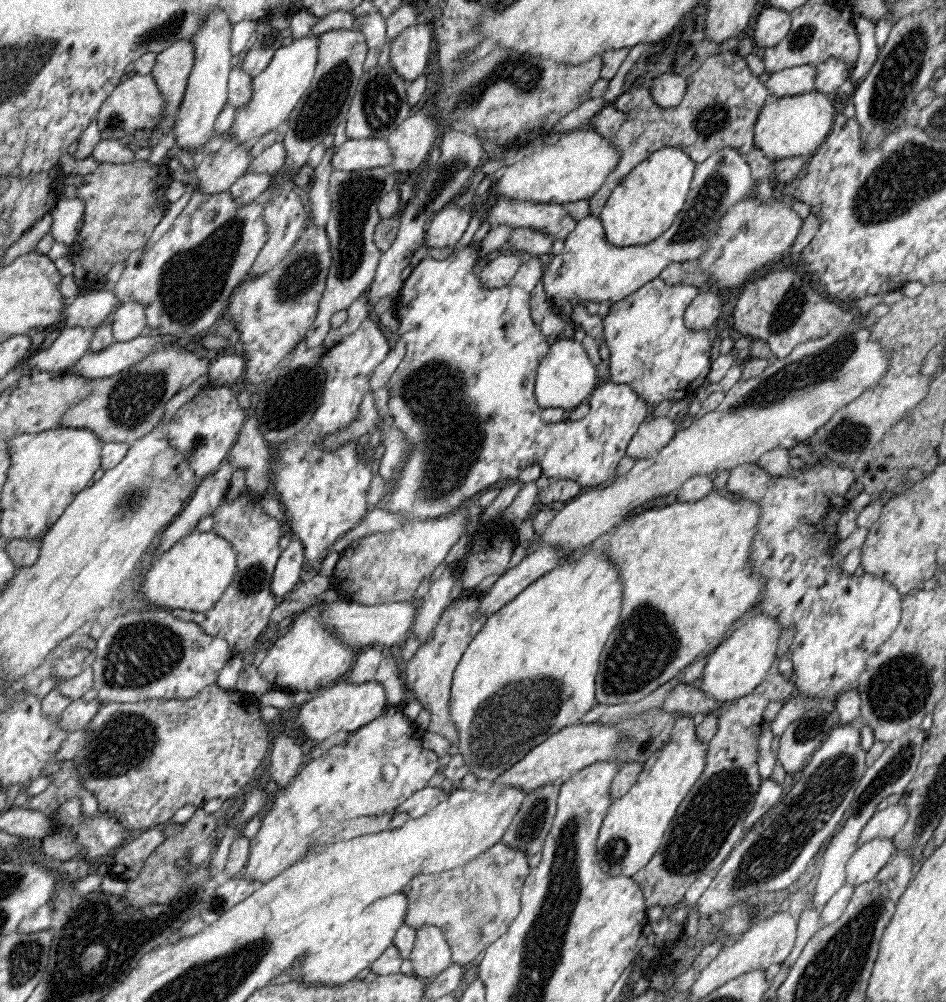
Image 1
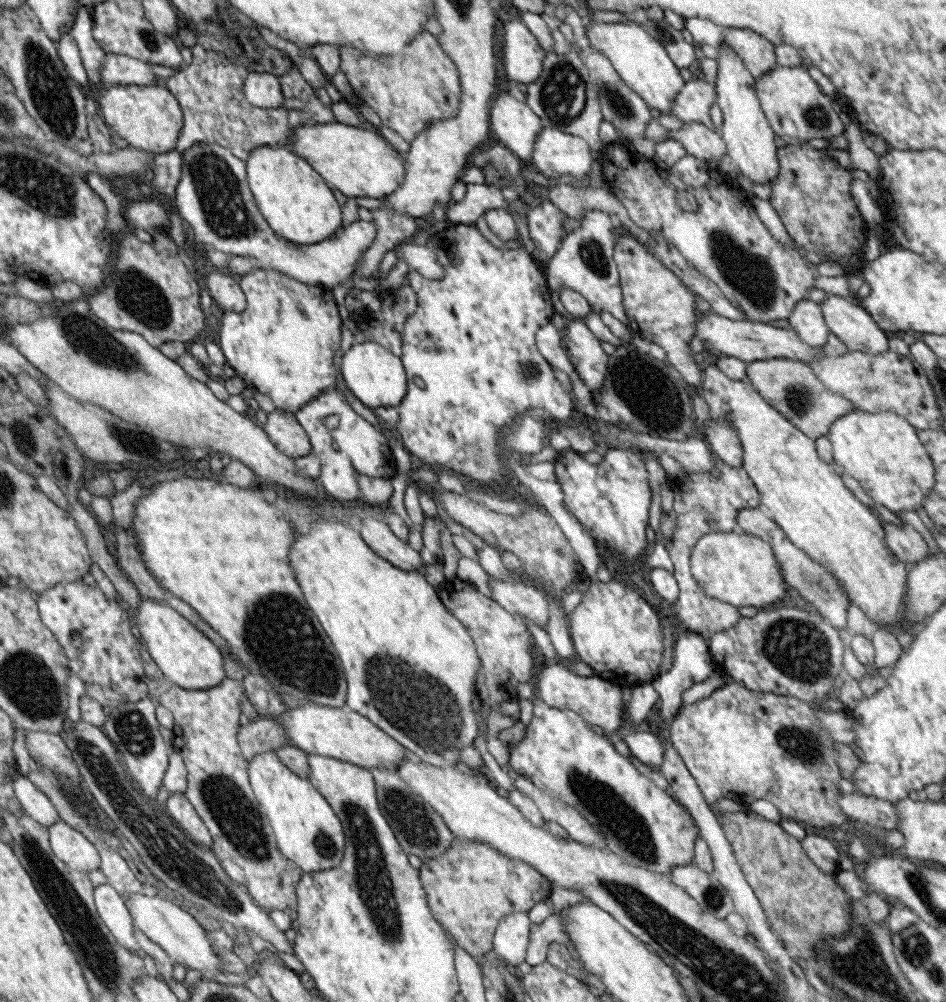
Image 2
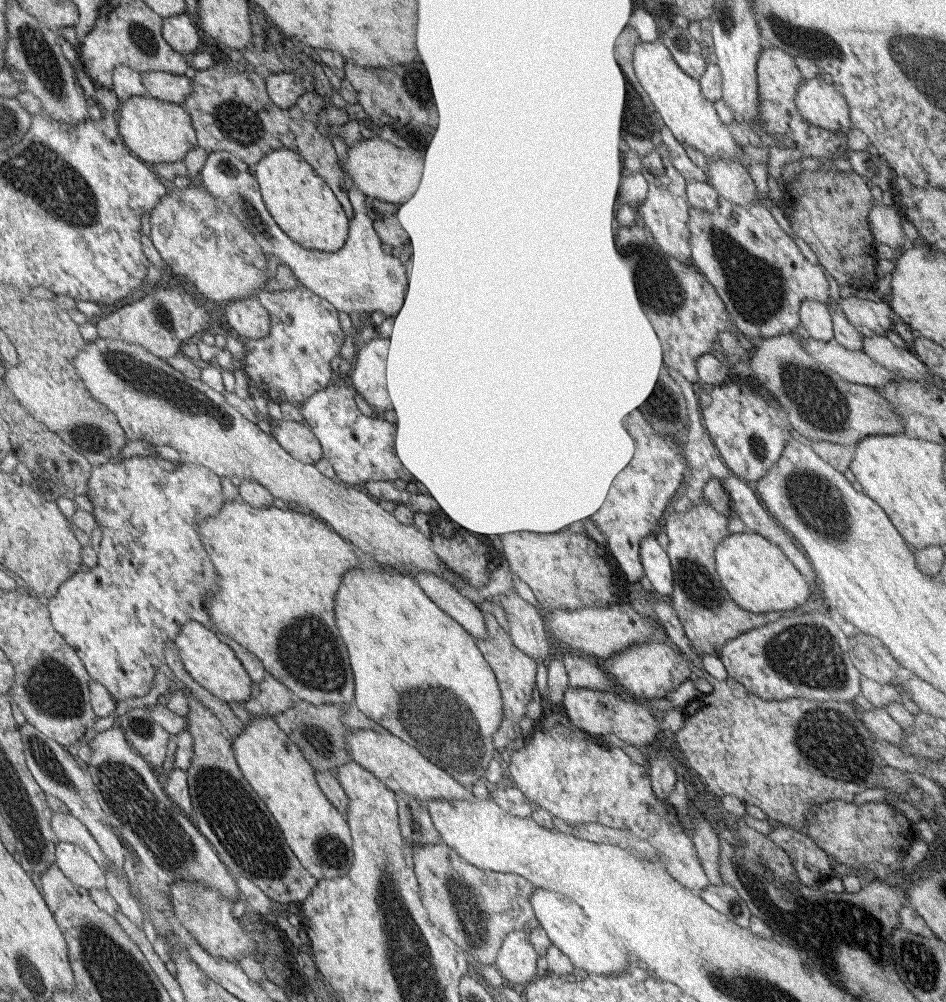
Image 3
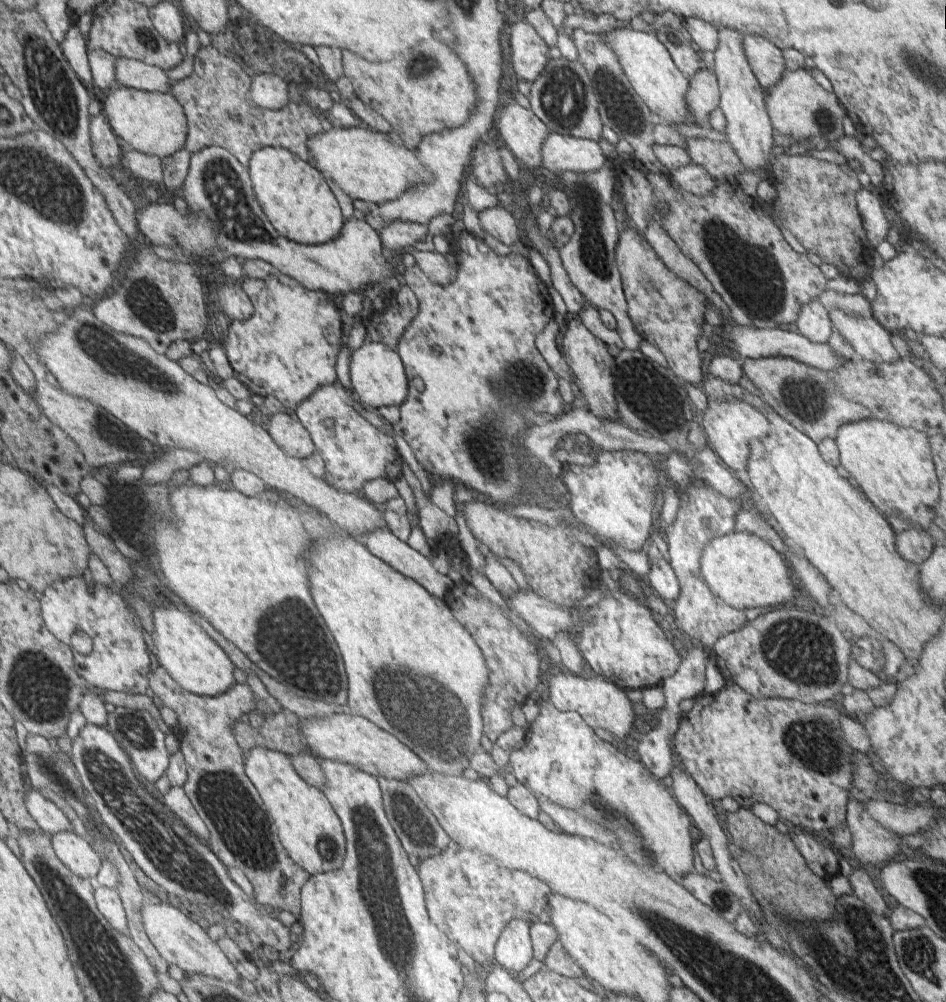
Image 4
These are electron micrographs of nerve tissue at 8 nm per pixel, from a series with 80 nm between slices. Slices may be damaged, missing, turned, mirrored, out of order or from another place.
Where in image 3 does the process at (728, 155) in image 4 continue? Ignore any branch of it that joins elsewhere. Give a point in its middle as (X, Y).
(732, 181)

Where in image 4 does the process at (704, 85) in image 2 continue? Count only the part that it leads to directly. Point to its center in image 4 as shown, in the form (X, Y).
(703, 95)

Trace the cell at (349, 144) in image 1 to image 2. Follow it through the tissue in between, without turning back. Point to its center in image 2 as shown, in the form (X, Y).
(561, 156)

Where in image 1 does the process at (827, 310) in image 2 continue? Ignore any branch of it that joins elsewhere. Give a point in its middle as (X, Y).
(73, 343)

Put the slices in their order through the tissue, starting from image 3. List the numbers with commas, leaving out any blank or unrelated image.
3, 1, 4, 2

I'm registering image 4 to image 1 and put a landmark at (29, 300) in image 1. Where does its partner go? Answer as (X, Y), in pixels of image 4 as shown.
(916, 300)

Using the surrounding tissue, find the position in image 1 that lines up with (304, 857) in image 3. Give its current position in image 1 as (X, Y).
(641, 857)

